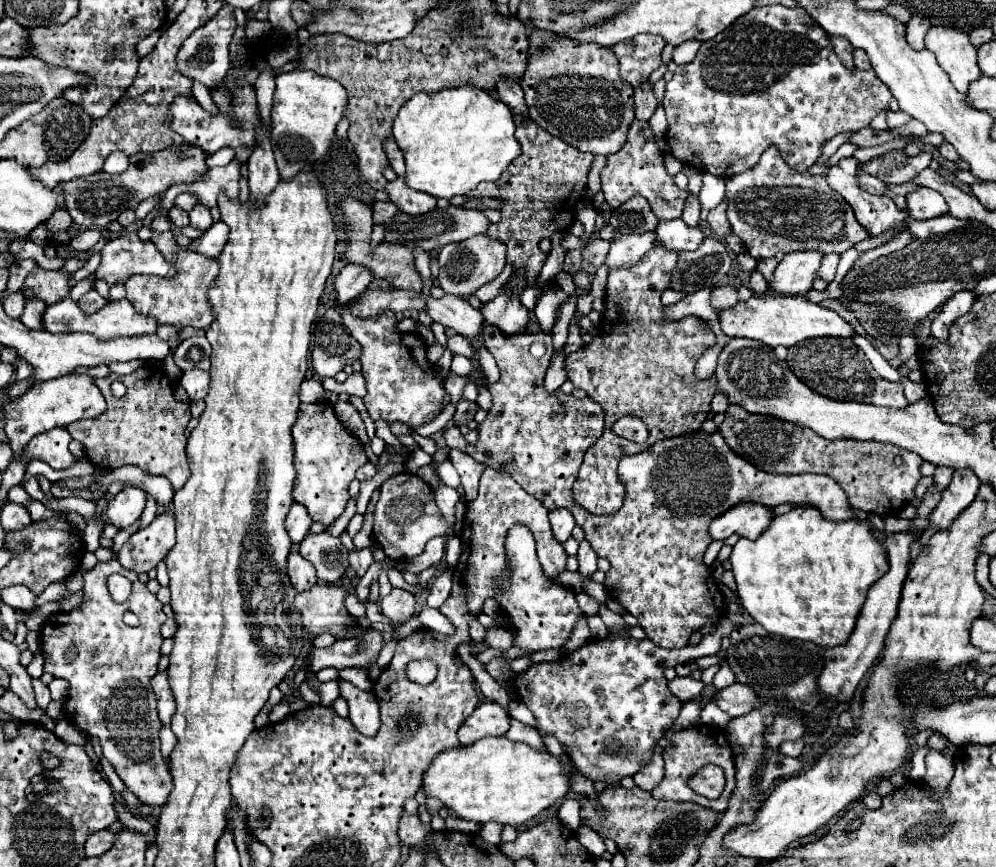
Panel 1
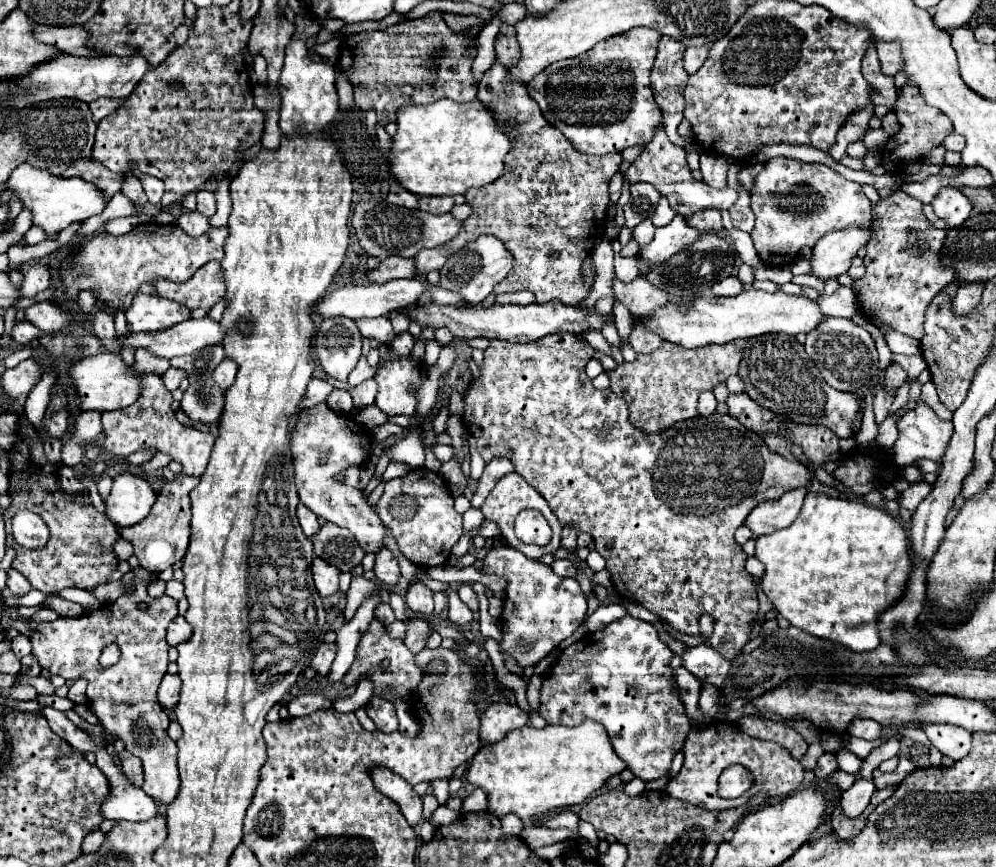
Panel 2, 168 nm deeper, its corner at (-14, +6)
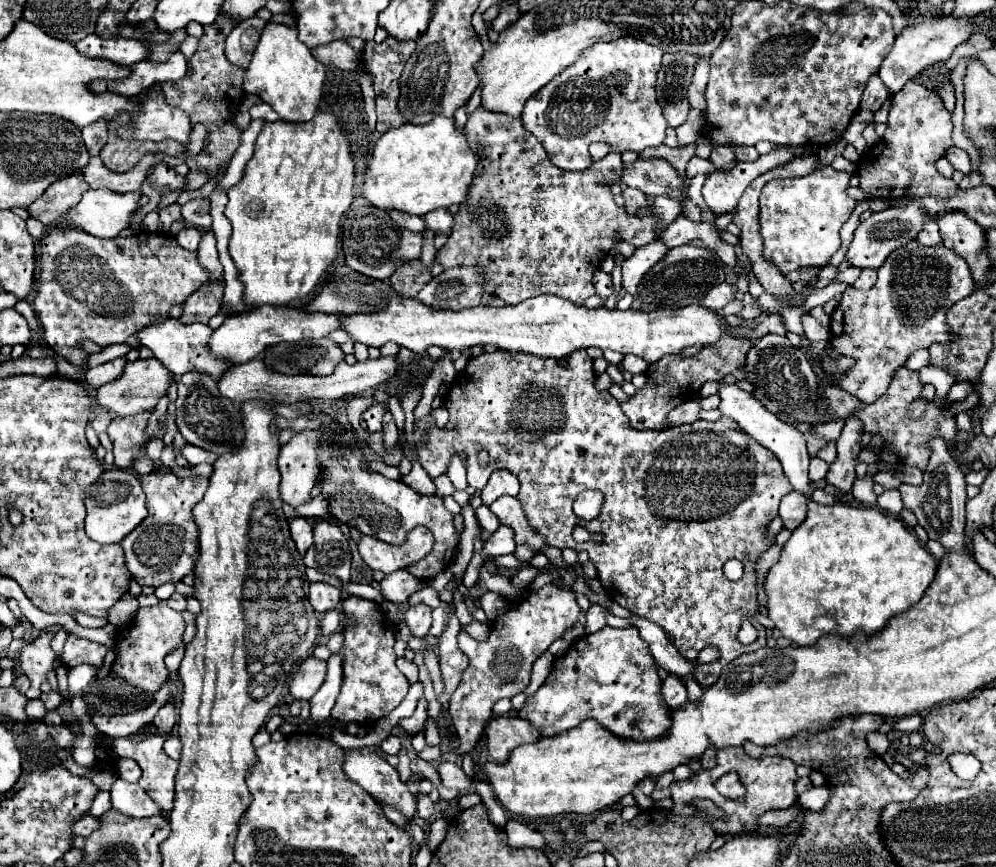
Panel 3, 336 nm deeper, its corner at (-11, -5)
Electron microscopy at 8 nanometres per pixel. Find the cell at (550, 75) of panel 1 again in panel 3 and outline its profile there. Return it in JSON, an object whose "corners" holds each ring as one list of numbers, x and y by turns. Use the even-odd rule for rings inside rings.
{"corners":[[633,36,595,44,527,100,521,114,523,126,541,140,551,162,563,170,587,170,595,162,589,154,591,142,605,142,611,146,611,152,619,154,661,146,667,130,667,120,655,98,655,76,661,56,663,50,659,46],[591,92,607,94,607,98,595,102]]}

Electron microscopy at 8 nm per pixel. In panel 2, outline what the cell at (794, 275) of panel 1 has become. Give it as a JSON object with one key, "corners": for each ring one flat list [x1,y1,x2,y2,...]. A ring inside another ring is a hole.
{"corners":[[870,223,868,229,860,229,850,225,842,231,834,231,824,235,816,247,812,249,812,269,814,275,820,279,830,279,846,273,856,257,858,249,868,245,874,237,874,225]]}

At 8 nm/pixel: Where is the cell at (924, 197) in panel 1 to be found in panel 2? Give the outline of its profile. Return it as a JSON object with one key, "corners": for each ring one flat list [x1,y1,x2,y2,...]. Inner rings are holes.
{"corners":[[952,187,942,189,932,201,932,207,934,207,934,213,948,223,948,227,962,225,962,221,966,221,966,217,970,217,972,213,970,199,962,191]]}

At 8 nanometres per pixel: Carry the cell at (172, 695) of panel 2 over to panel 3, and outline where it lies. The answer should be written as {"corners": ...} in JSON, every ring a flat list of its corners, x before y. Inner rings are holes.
{"corners":[[167,702,165,706,161,706,159,712,157,712,157,716,153,718,153,724,155,724,155,728,157,728,159,734,171,732,171,728,175,726,175,722,177,722,177,704,175,702]]}

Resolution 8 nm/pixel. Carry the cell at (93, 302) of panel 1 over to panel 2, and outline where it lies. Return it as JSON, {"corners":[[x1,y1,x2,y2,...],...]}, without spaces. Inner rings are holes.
{"corners":[[104,309,96,311,92,315,92,329,98,337,102,337,102,345,106,345,106,351,120,353,120,349,114,349,116,331,114,331,114,317,110,313,106,313]]}

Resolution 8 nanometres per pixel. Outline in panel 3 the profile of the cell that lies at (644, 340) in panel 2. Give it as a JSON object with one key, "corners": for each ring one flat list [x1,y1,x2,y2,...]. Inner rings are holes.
{"corners":[[625,356,623,358,623,368,627,370,627,372,631,372,631,374,645,374,645,370,647,370,647,362,643,362,641,358,637,358,637,356]]}

